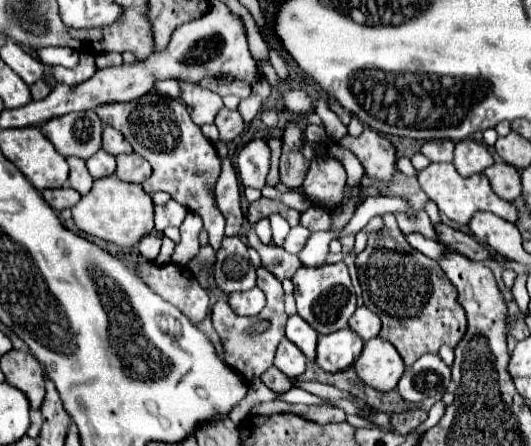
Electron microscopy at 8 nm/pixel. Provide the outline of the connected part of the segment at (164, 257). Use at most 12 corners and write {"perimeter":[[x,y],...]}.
{"perimeter":[[162,236],[162,248],[154,264],[168,264],[174,252],[170,238]]}

